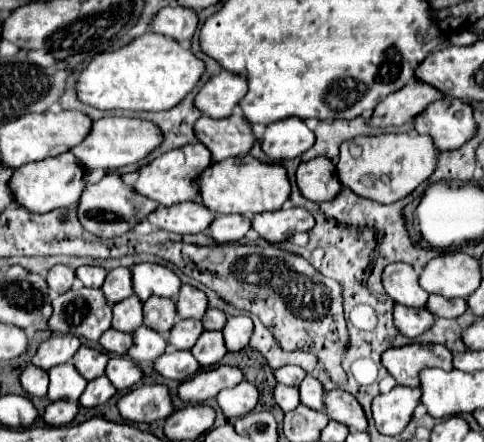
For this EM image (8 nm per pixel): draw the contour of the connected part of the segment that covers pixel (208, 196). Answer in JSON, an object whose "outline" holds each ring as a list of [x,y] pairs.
{"outline":[[[246,154],[236,158],[226,158],[214,162],[198,180],[204,206],[216,214],[244,214],[252,218],[258,212],[280,210],[286,200],[290,200],[292,186],[286,168],[280,164],[266,164],[258,158]]]}

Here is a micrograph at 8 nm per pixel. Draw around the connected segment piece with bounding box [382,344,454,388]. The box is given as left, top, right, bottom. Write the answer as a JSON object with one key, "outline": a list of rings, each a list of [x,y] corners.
{"outline":[[[408,344],[402,348],[388,348],[382,354],[382,364],[396,378],[400,386],[420,386],[420,372],[424,368],[452,370],[452,354],[438,356],[430,344]]]}

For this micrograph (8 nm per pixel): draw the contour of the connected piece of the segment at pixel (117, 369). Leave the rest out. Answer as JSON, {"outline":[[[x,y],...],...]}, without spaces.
{"outline":[[[112,356],[106,366],[106,378],[118,390],[126,390],[136,382],[140,382],[142,368],[136,362],[132,362],[128,356]]]}

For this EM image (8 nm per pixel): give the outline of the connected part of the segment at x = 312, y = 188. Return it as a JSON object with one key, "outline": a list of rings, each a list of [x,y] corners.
{"outline":[[[324,156],[302,162],[296,172],[296,184],[302,196],[312,202],[334,200],[342,190],[336,166],[332,164],[330,158]]]}

